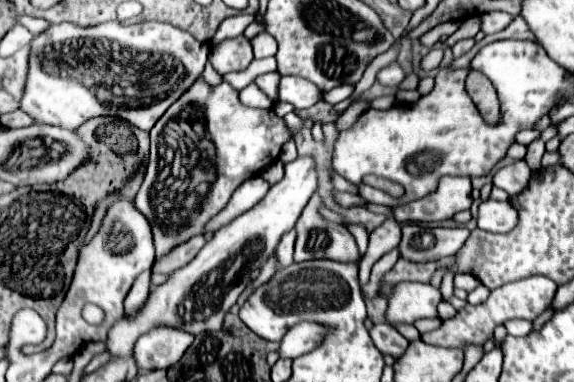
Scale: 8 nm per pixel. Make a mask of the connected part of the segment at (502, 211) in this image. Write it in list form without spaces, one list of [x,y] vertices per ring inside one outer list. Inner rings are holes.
[[[483,201],[479,205],[477,225],[483,231],[505,233],[517,225],[517,211],[509,205],[509,201]]]

